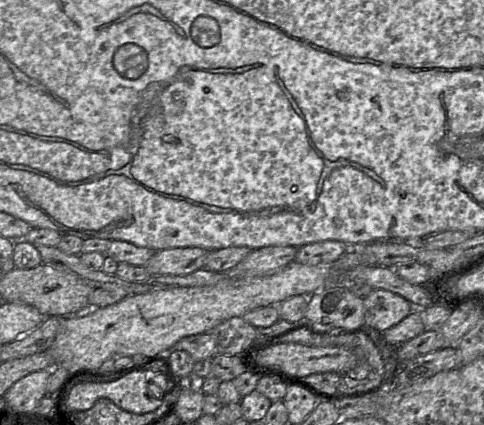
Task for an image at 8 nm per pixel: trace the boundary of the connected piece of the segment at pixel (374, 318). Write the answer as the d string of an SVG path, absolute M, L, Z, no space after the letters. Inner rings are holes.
M374 289L364 298L364 326L384 332L414 311L404 297L384 289Z

